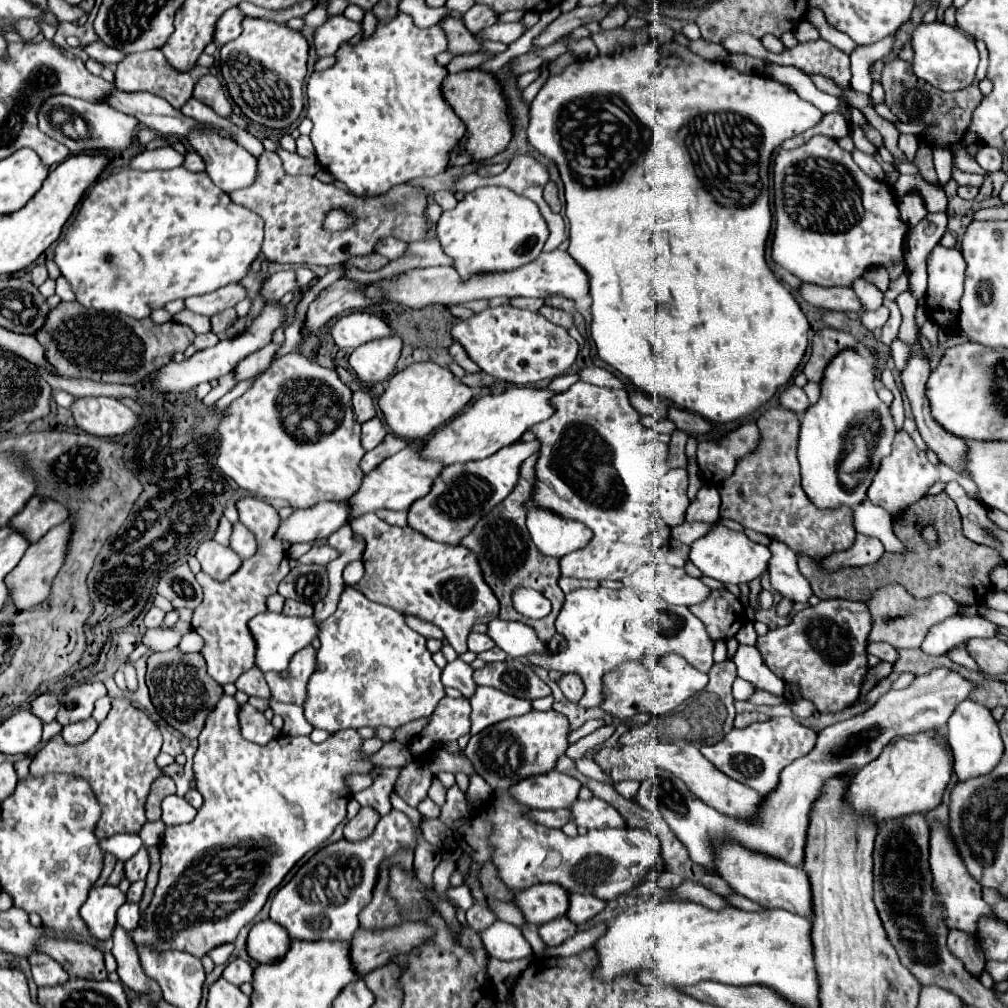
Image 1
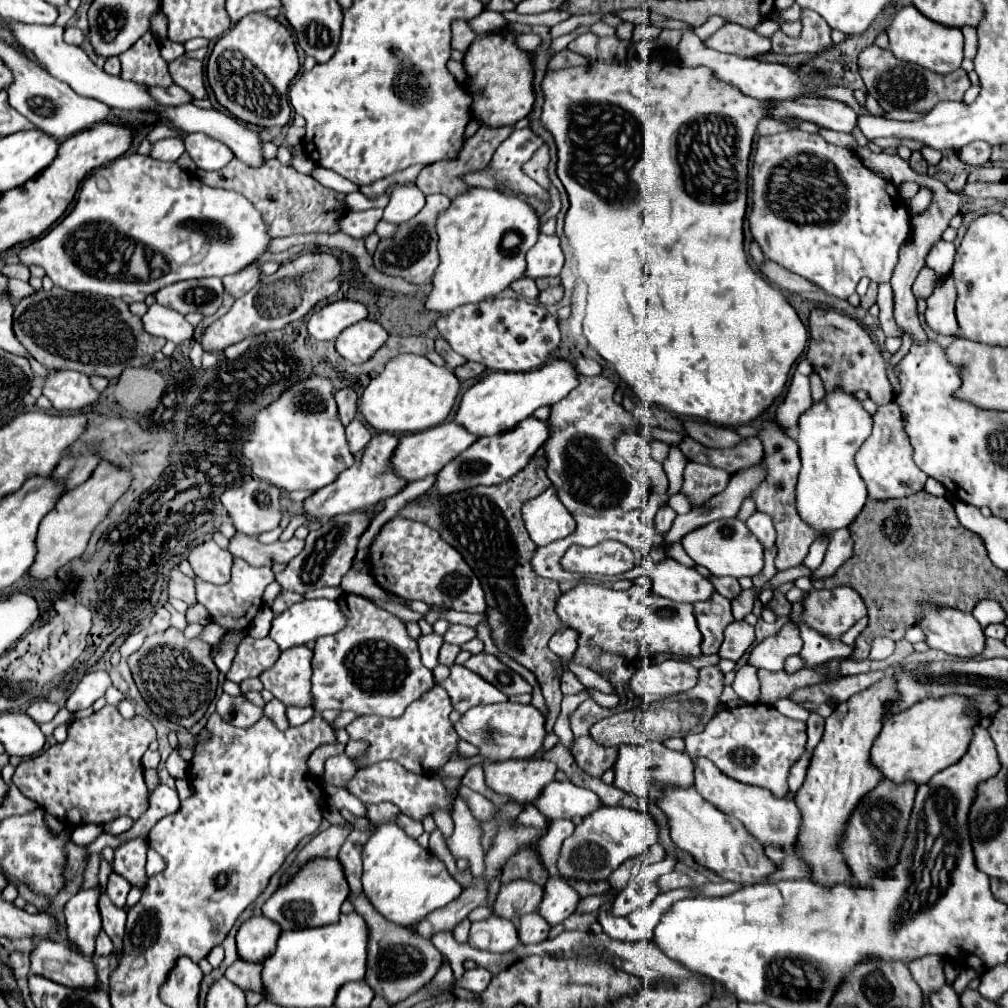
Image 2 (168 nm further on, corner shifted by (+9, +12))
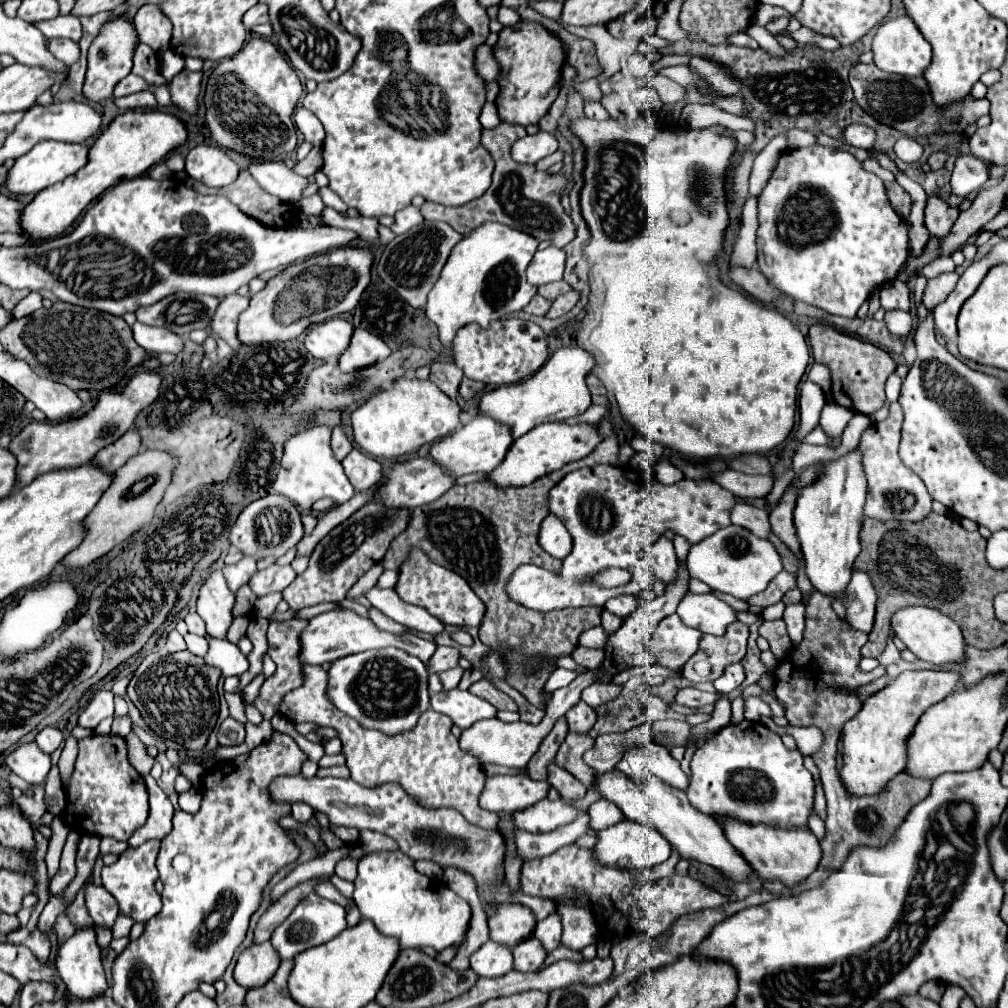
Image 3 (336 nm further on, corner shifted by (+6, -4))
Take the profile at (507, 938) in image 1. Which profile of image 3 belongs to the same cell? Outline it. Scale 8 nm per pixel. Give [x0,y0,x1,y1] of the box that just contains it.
[471,940,513,978]

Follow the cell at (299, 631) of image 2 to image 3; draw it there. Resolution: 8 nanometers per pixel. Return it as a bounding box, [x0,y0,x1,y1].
[299,608,437,664]

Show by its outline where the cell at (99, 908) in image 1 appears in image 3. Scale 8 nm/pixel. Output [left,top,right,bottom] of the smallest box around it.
[55,928,107,1000]

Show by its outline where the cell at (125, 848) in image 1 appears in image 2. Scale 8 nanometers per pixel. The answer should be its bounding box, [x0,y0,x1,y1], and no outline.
[72,824,104,846]

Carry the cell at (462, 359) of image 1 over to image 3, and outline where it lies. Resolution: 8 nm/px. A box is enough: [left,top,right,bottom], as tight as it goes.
[429,362,463,398]

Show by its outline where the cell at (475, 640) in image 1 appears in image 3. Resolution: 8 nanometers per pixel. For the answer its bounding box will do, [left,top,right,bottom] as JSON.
[427,646,459,674]

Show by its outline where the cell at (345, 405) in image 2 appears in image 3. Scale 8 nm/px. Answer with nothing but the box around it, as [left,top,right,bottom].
[331,428,353,462]

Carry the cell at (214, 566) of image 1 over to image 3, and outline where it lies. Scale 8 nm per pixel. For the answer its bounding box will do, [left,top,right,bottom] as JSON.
[197,572,235,640]

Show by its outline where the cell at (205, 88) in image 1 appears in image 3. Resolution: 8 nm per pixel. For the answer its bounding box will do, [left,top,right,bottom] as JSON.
[169,70,201,114]

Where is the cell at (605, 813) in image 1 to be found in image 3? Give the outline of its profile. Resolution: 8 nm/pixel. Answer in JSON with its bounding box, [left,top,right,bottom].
[513,800,579,832]

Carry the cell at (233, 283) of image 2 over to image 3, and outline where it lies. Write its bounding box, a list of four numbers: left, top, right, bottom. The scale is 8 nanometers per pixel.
[209,294,249,350]

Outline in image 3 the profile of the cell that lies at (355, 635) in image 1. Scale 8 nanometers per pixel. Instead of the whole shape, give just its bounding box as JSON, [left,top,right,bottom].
[327,648,429,734]

